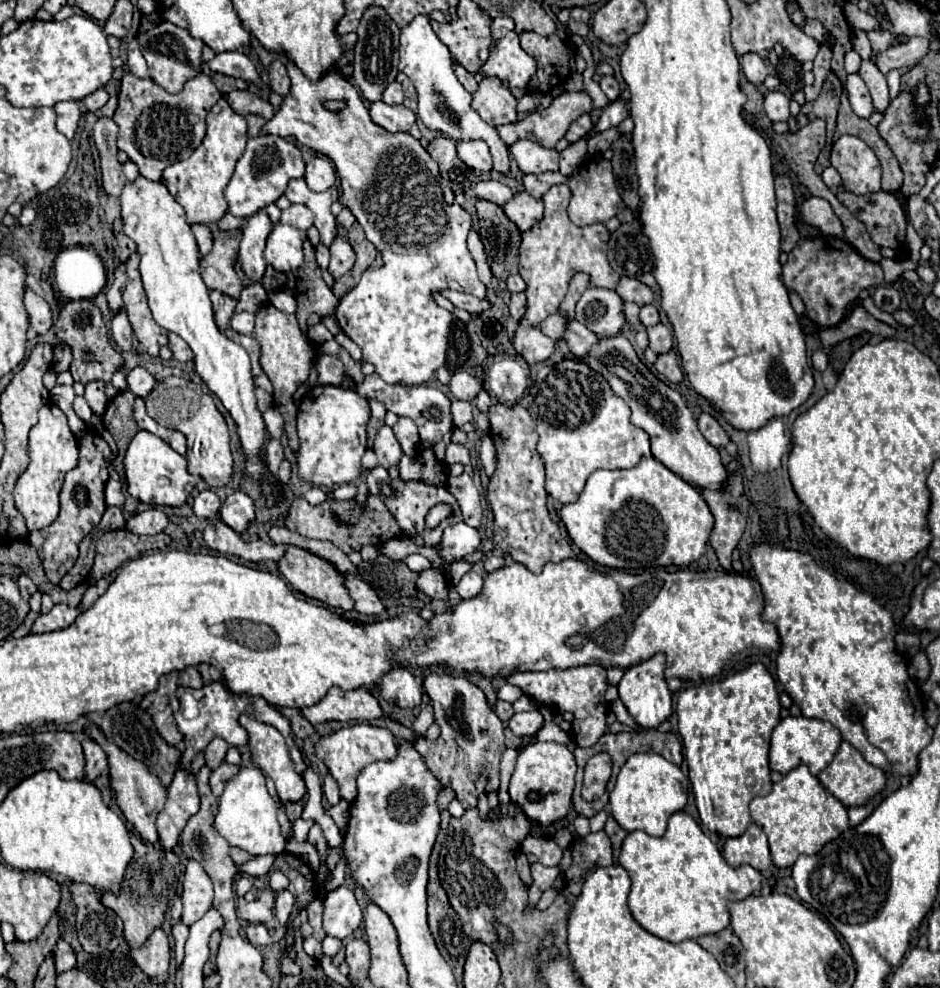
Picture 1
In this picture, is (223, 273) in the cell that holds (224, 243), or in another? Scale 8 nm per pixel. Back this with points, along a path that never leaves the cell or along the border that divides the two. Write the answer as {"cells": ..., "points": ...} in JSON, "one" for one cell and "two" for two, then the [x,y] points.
{"cells":"one","points":[[224,257]]}

